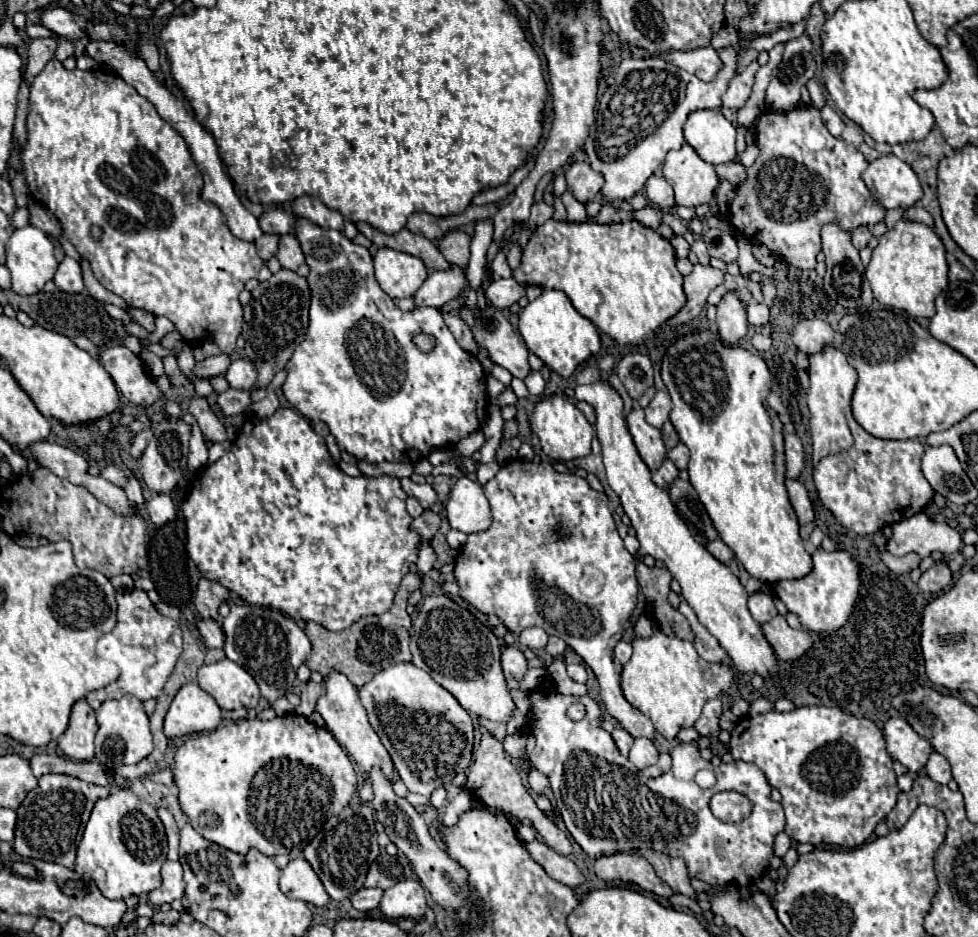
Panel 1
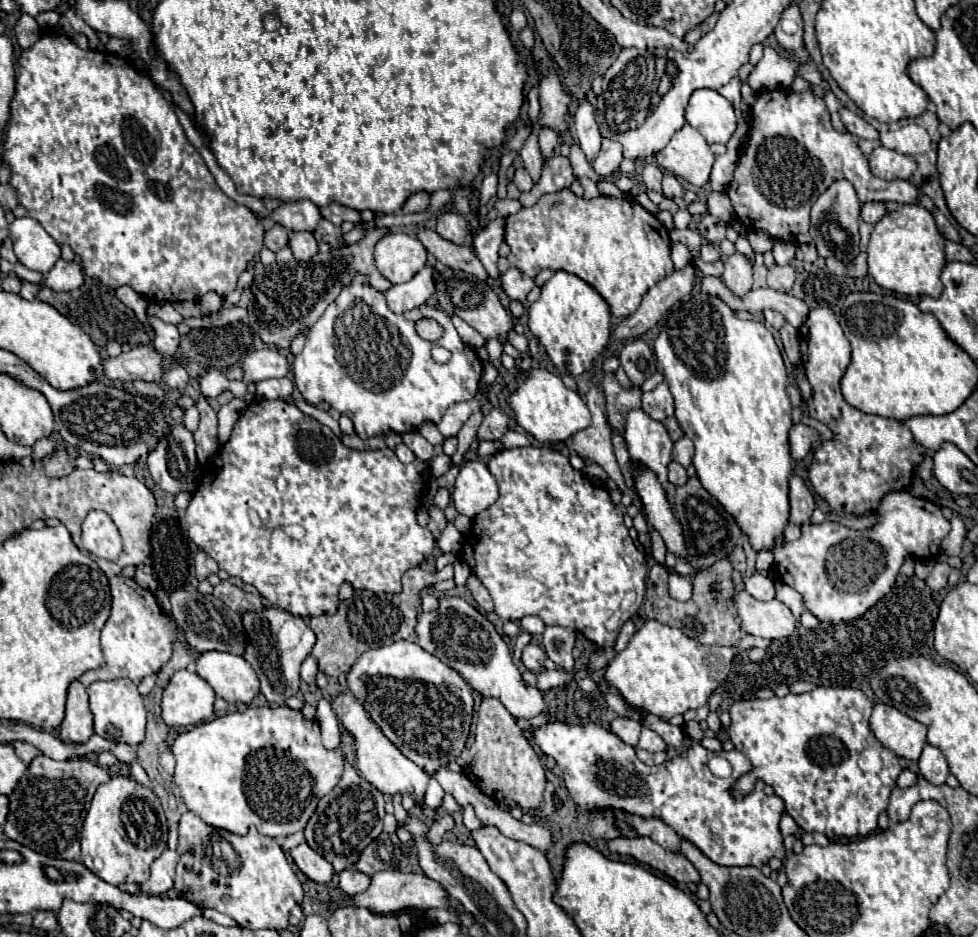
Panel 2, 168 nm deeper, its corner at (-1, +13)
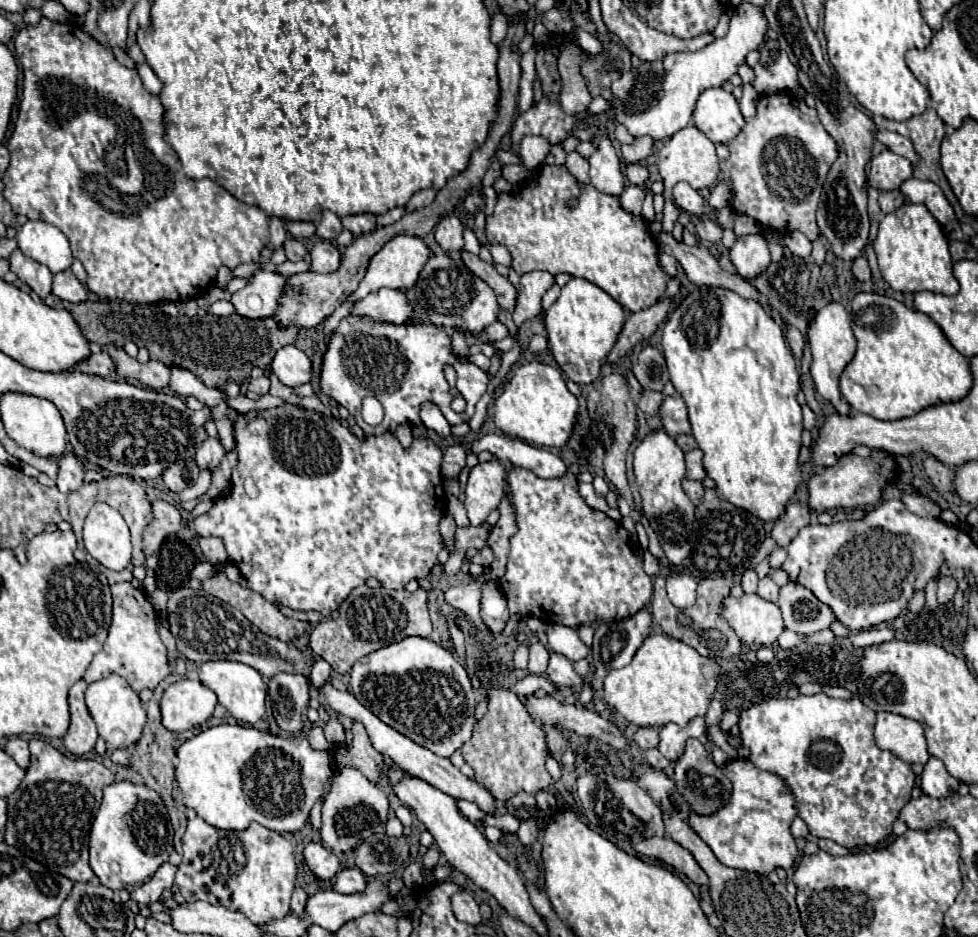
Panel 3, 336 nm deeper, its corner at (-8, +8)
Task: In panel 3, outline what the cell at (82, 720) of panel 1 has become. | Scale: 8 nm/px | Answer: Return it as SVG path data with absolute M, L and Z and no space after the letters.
M78 681L72 685L68 703L70 703L70 729L64 735L64 745L72 755L84 755L94 749L98 731L94 725L94 719L86 707L84 693L86 693L86 681Z

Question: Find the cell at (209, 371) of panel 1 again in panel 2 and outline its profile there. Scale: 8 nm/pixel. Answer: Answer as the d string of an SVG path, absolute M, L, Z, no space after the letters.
M137 346L129 352L119 354L117 358L105 358L103 360L103 376L109 380L121 380L121 382L133 382L133 378L141 378L145 382L157 382L161 378L161 354L153 346Z

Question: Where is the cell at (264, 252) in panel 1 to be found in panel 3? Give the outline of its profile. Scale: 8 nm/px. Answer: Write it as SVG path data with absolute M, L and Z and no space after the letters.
M294 237L286 239L282 247L284 247L284 251L286 251L288 261L302 261L304 255L306 255L306 247L304 247L304 243L298 241L298 239L294 239Z

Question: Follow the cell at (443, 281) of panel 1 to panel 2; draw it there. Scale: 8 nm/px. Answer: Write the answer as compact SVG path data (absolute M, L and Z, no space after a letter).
M425 266L409 282L395 284L389 290L385 290L383 294L385 294L389 308L395 314L409 312L409 310L425 304L433 294L433 268Z

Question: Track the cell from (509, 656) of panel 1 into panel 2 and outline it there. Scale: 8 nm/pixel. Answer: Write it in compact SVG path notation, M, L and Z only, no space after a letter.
M527 644L525 650L523 650L523 664L525 664L529 670L533 670L533 672L543 672L543 670L545 670L545 668L543 668L545 658L547 658L545 650L543 650L541 646L537 646L537 644Z

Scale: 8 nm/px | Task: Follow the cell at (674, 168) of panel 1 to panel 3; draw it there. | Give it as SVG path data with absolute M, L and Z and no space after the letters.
M694 125L684 127L682 131L678 131L676 135L670 137L670 141L664 143L664 147L658 151L658 171L664 179L664 197L666 197L666 207L664 207L664 219L662 219L662 231L664 233L672 233L674 225L676 225L676 207L672 205L672 187L680 181L690 183L694 189L704 189L704 187L712 187L718 179L720 173L720 161L716 157L714 151L714 143Z

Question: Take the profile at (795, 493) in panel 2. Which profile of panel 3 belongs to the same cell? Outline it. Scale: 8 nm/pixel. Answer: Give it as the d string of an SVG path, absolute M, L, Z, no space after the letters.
M798 501L788 503L786 513L776 521L772 529L772 537L778 541L780 547L788 547L788 543L798 535L798 531L810 523L810 517L812 511L806 505Z

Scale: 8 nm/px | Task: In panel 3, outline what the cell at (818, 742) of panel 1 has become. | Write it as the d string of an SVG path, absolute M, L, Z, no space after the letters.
M824 693L796 699L770 699L760 705L752 705L740 715L742 745L750 751L750 761L768 773L776 773L784 779L788 791L798 803L798 815L808 825L814 837L832 839L846 849L876 845L892 833L892 823L898 819L900 809L910 801L914 787L914 771L908 763L884 751L874 741L876 711L866 707L858 697L832 699Z

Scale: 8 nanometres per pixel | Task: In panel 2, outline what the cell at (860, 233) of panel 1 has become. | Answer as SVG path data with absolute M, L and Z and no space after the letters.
M865 202L861 208L861 216L869 224L877 224L887 214L887 206L883 202Z

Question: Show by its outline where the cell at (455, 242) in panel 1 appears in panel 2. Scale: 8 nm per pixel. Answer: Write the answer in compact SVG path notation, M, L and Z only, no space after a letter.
M443 212L437 216L437 234L453 244L463 244L467 238L467 222L457 212Z

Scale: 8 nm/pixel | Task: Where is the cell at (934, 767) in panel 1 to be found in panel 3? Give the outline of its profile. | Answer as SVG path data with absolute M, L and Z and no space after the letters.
M930 757L922 771L922 791L930 797L948 797L958 791L960 781L952 777L938 757Z

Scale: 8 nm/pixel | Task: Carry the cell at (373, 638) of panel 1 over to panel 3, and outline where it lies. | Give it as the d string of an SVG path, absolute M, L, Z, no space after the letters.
M366 585L356 587L346 601L340 605L340 617L320 621L314 631L310 633L310 649L326 659L334 671L340 675L348 673L352 665L362 659L364 655L386 647L388 643L396 643L406 637L430 637L432 635L432 621L426 607L426 589L416 589L408 593L406 589L392 591L392 589L370 589Z

